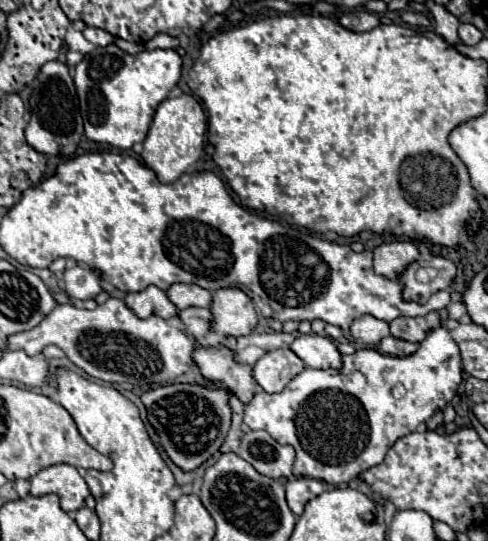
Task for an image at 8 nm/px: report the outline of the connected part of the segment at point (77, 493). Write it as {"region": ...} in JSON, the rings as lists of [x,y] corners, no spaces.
{"region":[[[55,464],[31,478],[31,494],[33,496],[57,494],[61,498],[61,508],[65,512],[75,512],[81,506],[85,506],[89,488],[81,474],[77,472],[77,468],[69,464]]]}

